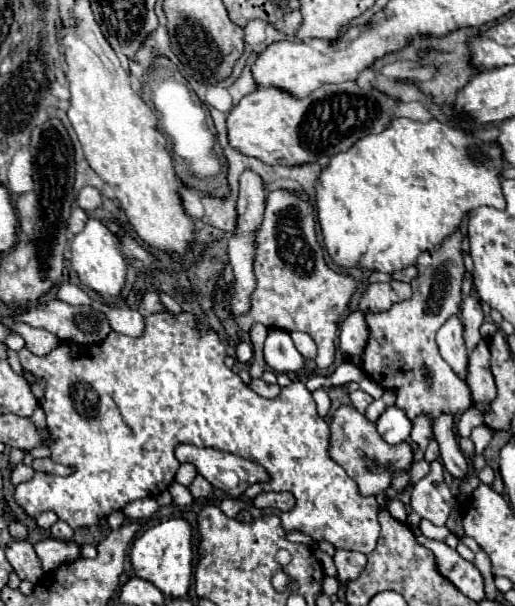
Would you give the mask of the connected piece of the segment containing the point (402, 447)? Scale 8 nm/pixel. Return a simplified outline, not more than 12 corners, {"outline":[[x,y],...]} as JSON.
{"outline":[[351,405],[331,417],[329,455],[365,497],[409,471],[407,441],[389,445]]}

